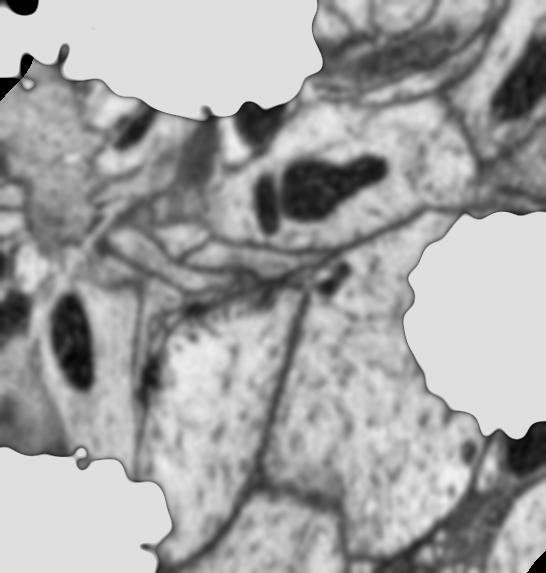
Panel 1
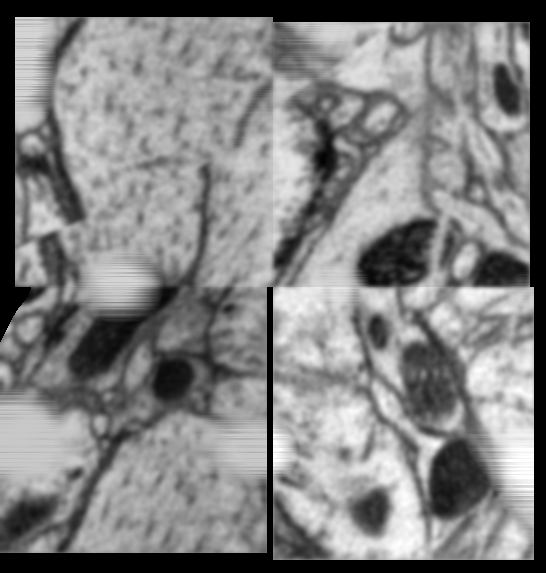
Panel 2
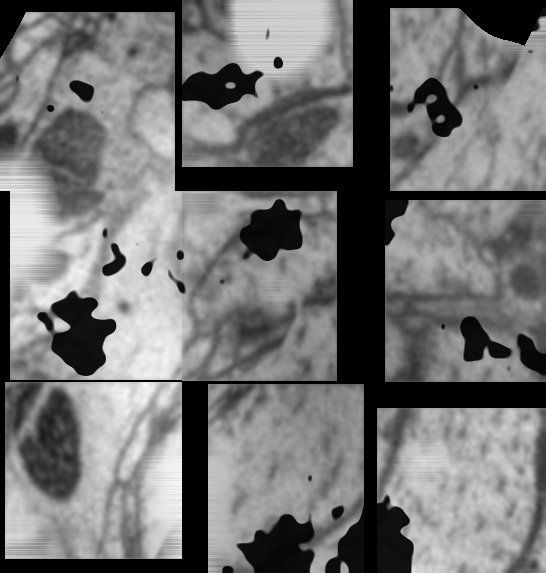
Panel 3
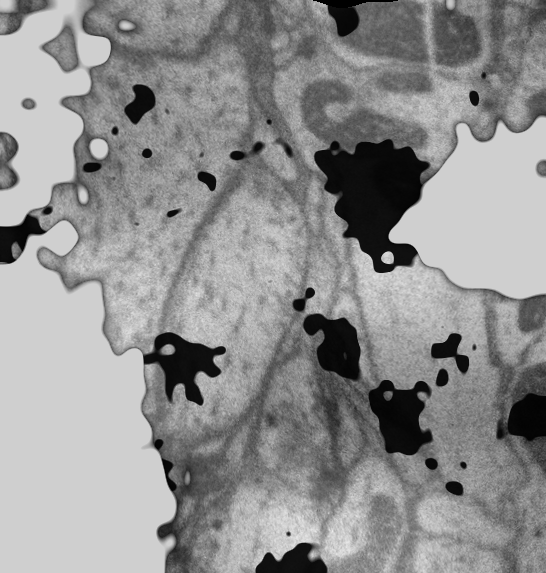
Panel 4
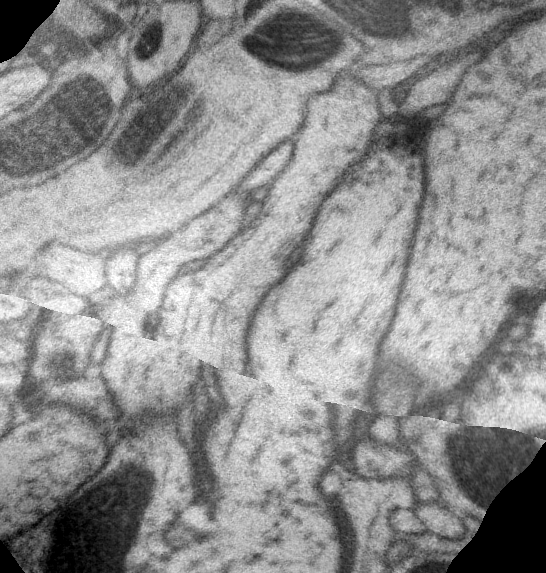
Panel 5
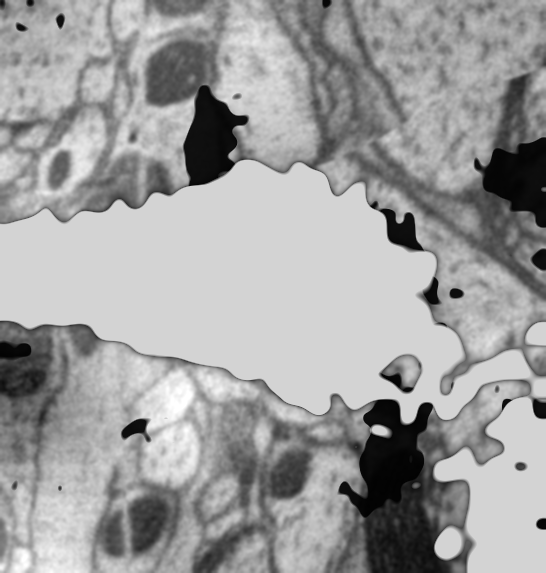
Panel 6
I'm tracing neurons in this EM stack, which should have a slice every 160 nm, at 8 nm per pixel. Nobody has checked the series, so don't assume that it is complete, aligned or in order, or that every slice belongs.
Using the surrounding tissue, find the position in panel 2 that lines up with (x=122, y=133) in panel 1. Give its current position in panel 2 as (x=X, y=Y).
(x=504, y=78)

